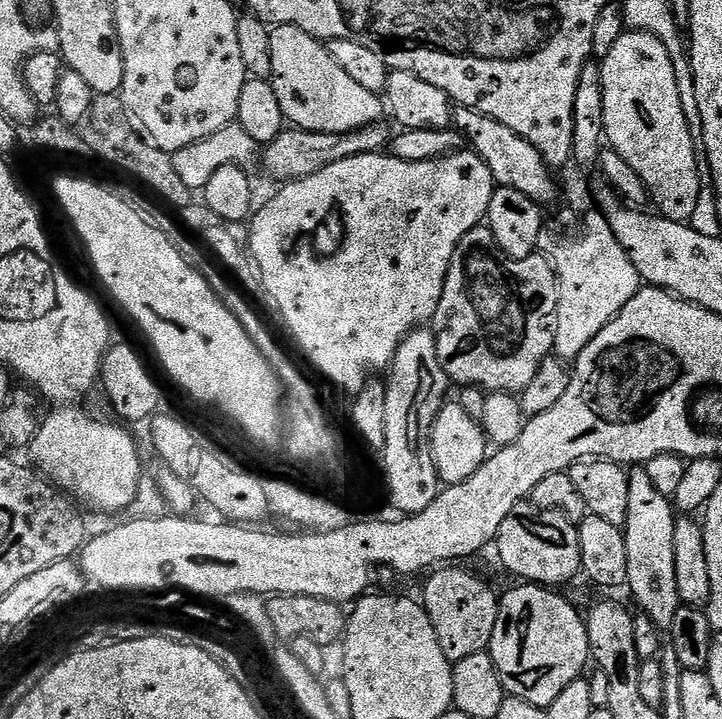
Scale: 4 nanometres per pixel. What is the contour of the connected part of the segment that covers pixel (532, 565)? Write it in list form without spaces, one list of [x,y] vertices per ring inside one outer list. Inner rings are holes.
[[[531,502],[516,507],[502,522],[502,530],[494,541],[504,568],[517,576],[517,581],[541,586],[560,586],[581,575],[582,550],[578,546],[578,527],[561,512],[544,512]]]

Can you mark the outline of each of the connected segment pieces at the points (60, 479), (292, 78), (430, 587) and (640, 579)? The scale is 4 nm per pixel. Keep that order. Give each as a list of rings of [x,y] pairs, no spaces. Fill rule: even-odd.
[[[56,408],[48,417],[43,417],[33,438],[30,445],[31,463],[59,491],[75,498],[81,505],[89,504],[100,512],[131,509],[136,488],[142,479],[142,459],[137,441],[134,438],[132,441],[131,434],[127,432],[129,429],[116,424],[108,420],[95,420],[80,408]]]
[[[278,24],[271,29],[270,66],[274,94],[278,94],[282,114],[293,129],[322,134],[357,132],[385,115],[385,101],[377,93],[358,86],[358,82],[334,62],[327,47],[298,26]]]
[[[444,566],[433,571],[428,578],[424,584],[422,603],[434,626],[434,634],[438,634],[438,646],[442,646],[442,654],[455,662],[470,658],[470,654],[488,652],[494,634],[494,622],[498,622],[498,592],[482,577],[467,572],[464,566]]]
[[[636,466],[628,472],[628,509],[624,523],[626,562],[628,563],[627,591],[632,591],[639,611],[649,616],[661,630],[671,629],[672,619],[681,608],[678,598],[678,578],[674,578],[674,526],[678,516],[674,504],[650,482],[650,474]]]

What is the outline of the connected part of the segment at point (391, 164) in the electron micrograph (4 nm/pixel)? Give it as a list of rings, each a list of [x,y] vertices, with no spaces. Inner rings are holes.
[[[472,150],[451,152],[448,156],[426,162],[406,162],[391,154],[371,152],[354,158],[342,158],[342,162],[334,162],[310,174],[305,180],[285,183],[281,192],[274,193],[261,208],[259,205],[255,209],[250,220],[248,243],[259,283],[264,283],[265,294],[276,303],[289,334],[296,339],[296,344],[304,351],[305,358],[330,383],[337,384],[342,391],[349,394],[359,392],[369,377],[380,374],[383,368],[385,371],[391,365],[398,346],[410,333],[431,321],[432,315],[438,310],[438,302],[446,286],[446,274],[450,270],[454,250],[458,250],[458,242],[462,242],[462,238],[466,238],[470,230],[485,223],[490,198],[497,187],[496,179],[490,174],[490,166],[486,166],[484,159]]]

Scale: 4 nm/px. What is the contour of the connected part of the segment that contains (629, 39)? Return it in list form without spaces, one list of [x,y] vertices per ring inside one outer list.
[[[628,30],[622,38],[618,38],[618,42],[614,42],[614,50],[610,50],[610,54],[602,58],[600,81],[604,99],[604,134],[607,147],[618,153],[624,159],[625,169],[631,175],[633,172],[644,183],[644,188],[656,207],[653,209],[665,220],[682,224],[691,221],[691,216],[700,208],[702,160],[698,155],[698,140],[694,135],[694,128],[688,125],[688,116],[684,113],[684,100],[680,97],[676,71],[678,65],[670,62],[670,54],[666,46],[658,42],[658,38],[645,32]]]

